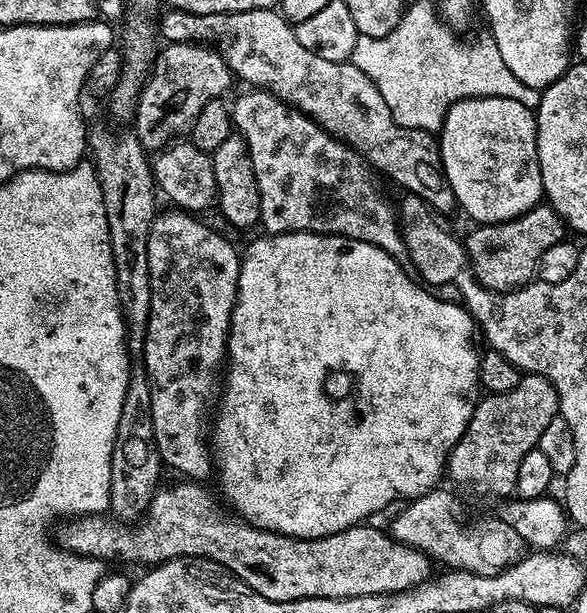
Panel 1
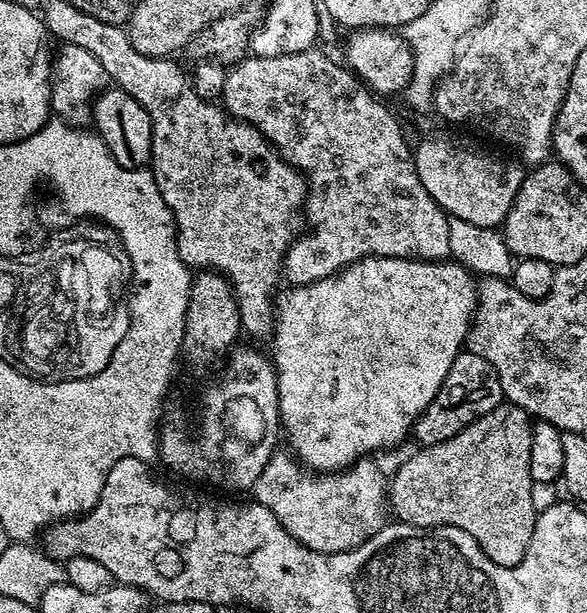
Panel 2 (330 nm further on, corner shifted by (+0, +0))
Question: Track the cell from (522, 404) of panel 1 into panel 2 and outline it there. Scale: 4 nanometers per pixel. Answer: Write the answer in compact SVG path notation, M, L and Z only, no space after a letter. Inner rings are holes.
M502 403L499 404L494 410L490 410L490 414L486 414L482 418L478 418L475 420L473 424L470 426L466 426L466 430L462 430L458 434L454 434L454 438L446 438L446 442L438 442L437 444L430 444L424 447L421 447L416 453L414 453L413 458L410 459L410 462L407 462L400 470L398 470L396 476L391 477L390 480L390 508L396 511L395 519L397 521L403 522L405 524L413 524L414 526L418 526L419 528L441 528L444 524L446 526L454 526L458 530L466 530L466 534L470 534L470 538L474 538L474 542L478 542L478 546L481 550L487 554L492 561L495 562L498 566L502 566L503 568L513 568L515 564L520 564L522 562L522 558L526 554L526 550L530 546L530 538L534 534L534 530L536 529L536 518L538 515L538 503L536 504L536 500L532 497L532 491L534 491L534 485L532 483L532 479L530 478L530 438L532 437L532 425L534 423L533 417L528 415L528 412L524 408L520 408L516 404L510 403Z

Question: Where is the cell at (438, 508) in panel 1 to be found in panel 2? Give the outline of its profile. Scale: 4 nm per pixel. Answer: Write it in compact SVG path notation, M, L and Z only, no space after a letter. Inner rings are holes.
M277 450L273 452L270 462L266 462L266 470L258 474L250 492L256 495L253 496L255 503L266 506L266 510L278 518L278 522L299 544L305 544L315 552L329 553L349 552L384 528L384 508L386 512L386 497L390 488L386 478L379 472L375 459L361 458L341 471L317 474L305 468L291 451Z

